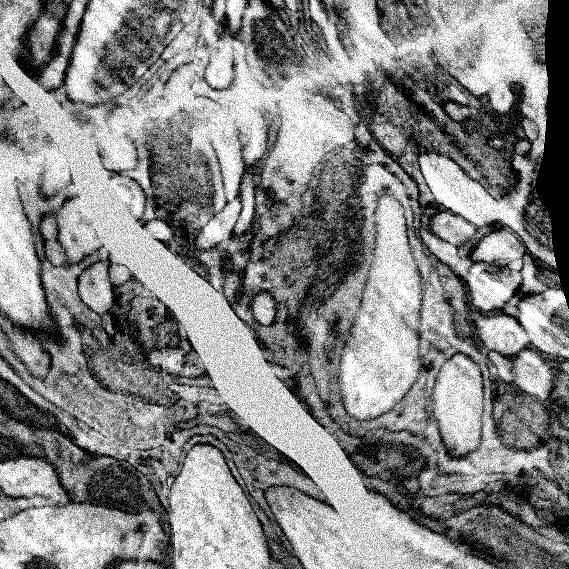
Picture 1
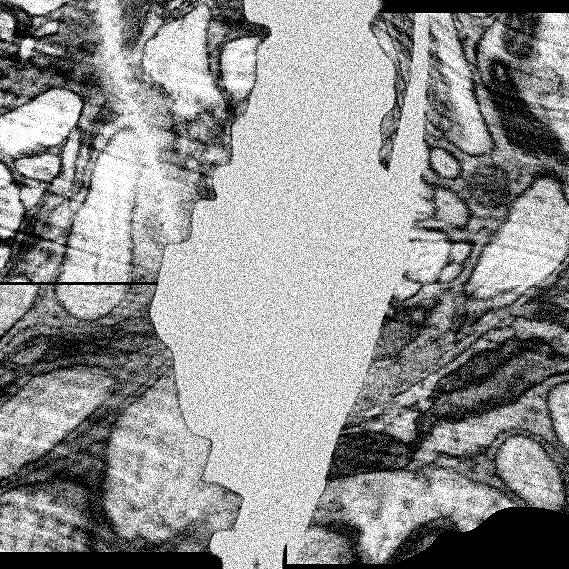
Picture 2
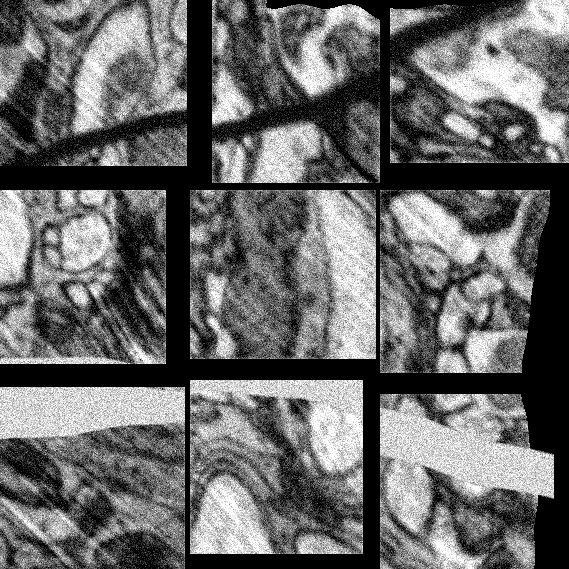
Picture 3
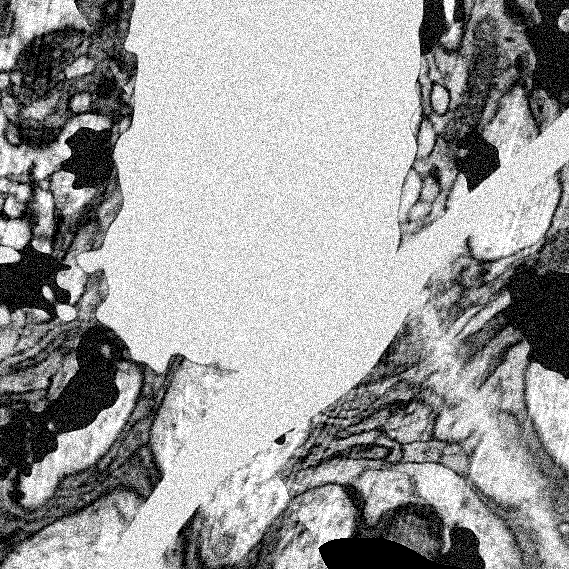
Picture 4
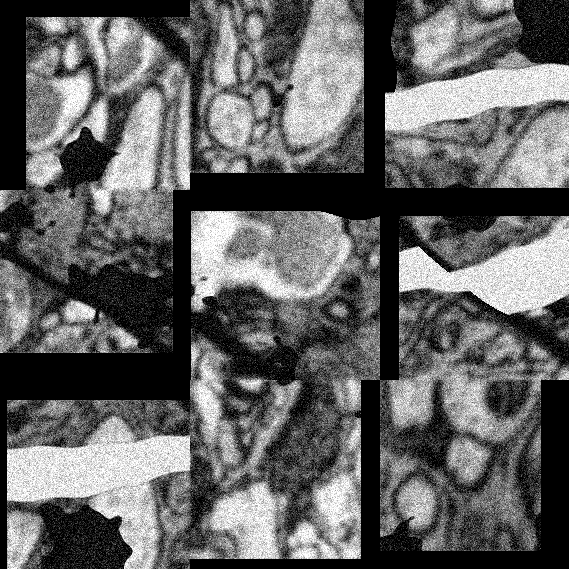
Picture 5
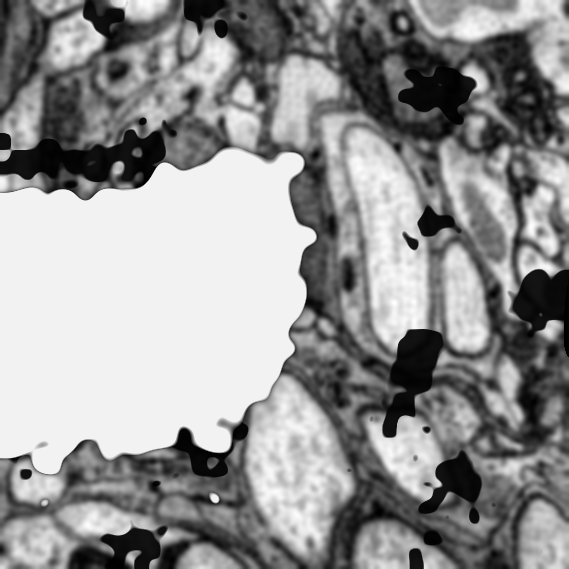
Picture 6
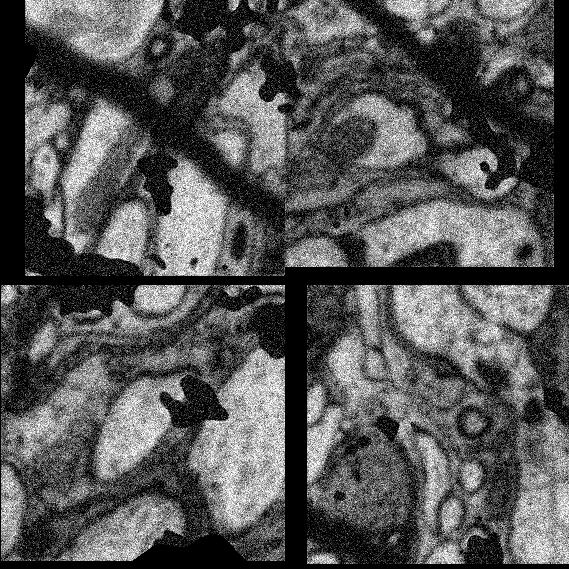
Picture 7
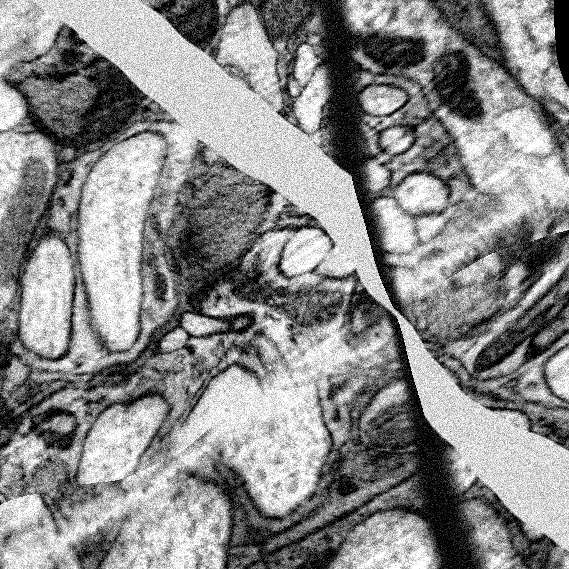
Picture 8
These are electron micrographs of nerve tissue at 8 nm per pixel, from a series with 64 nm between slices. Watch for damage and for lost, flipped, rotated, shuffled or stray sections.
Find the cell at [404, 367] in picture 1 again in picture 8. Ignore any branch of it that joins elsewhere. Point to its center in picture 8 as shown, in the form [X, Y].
[111, 220]

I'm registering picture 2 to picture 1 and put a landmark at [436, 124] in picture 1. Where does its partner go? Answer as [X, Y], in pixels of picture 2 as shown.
[75, 57]

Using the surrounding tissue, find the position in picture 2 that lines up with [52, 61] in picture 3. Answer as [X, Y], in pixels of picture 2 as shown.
[480, 57]

